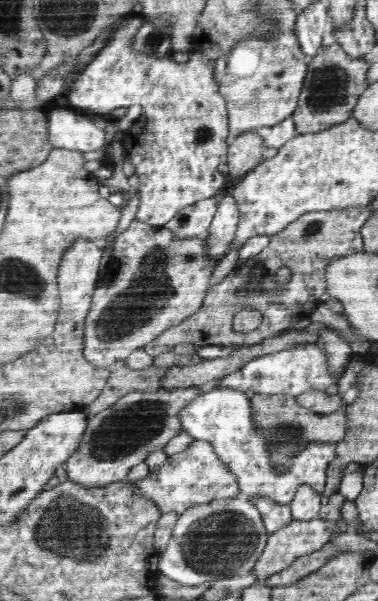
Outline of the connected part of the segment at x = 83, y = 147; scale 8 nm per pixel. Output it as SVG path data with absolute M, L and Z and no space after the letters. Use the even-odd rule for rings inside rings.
M70 108L47 110L49 141L54 149L64 148L90 152L104 146L105 131L101 130L92 120L74 114Z

